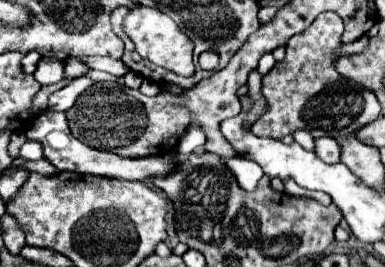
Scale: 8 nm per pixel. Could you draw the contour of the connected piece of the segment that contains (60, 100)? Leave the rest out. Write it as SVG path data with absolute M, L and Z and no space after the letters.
M79 77L79 79L75 79L73 83L69 83L67 87L59 89L59 91L55 91L55 93L49 97L49 109L51 109L51 111L67 111L85 89L93 87L93 83L95 83L95 81L89 79L89 77Z

